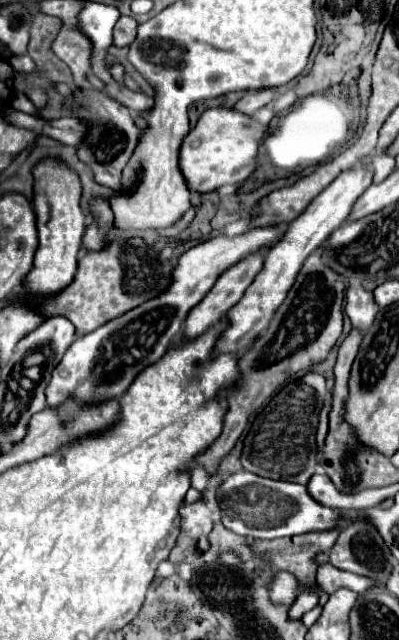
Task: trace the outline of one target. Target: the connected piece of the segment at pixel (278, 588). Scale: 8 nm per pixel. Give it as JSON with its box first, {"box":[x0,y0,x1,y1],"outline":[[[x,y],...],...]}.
{"box":[271,572,299,604],"outline":[[[279,572],[273,578],[271,600],[281,602],[281,604],[293,604],[297,590],[299,590],[299,584],[297,584],[295,576],[289,574],[289,572]]]}

